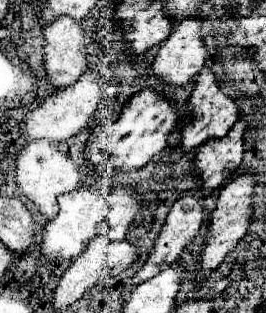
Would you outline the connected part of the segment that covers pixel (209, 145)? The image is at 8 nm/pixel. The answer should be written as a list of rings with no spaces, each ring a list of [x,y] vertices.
[[[238,118],[238,122],[230,128],[230,132],[224,138],[208,140],[196,150],[196,172],[200,174],[202,188],[206,192],[226,182],[240,168],[246,150],[244,136],[248,128],[250,120]]]

